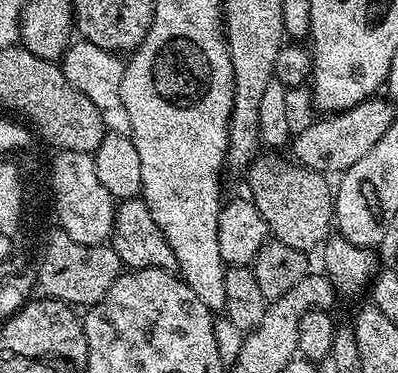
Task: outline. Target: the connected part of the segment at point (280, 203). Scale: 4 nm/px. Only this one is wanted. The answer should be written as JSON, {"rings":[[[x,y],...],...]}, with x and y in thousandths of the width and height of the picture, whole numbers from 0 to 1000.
{"rings":[[[646,416],[633,432],[618,480],[623,480],[623,504],[633,512],[626,515],[628,531],[638,552],[648,552],[648,574],[658,574],[676,625],[691,641],[719,649],[719,660],[739,660],[739,670],[781,678],[784,665],[802,668],[827,641],[839,611],[839,504],[832,491],[824,496],[827,475],[812,461],[779,456],[731,424],[711,429],[704,418],[663,416]]]}

